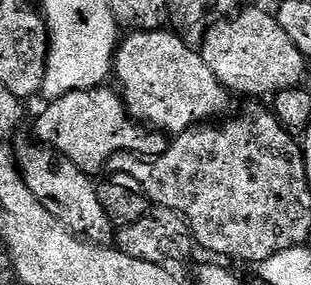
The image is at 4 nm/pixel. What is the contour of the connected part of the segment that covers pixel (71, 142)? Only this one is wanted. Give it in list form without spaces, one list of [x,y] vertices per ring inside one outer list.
[[[102,85],[86,91],[67,93],[58,99],[50,98],[41,116],[33,123],[33,131],[41,138],[38,140],[42,144],[75,161],[83,173],[94,177],[105,171],[107,161],[111,161],[115,153],[130,151],[133,155],[154,159],[165,155],[170,145],[170,140],[162,132],[137,122],[125,108],[120,94],[110,87]]]

